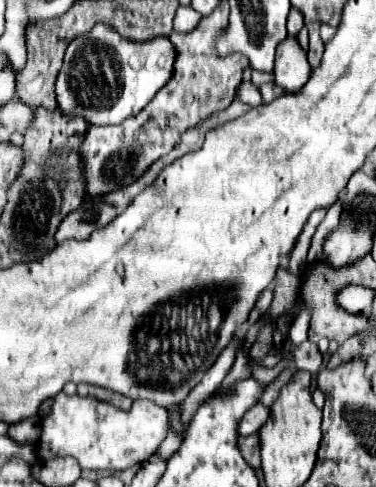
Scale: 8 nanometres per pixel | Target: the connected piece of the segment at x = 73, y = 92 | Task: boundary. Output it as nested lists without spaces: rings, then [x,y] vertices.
[[[104,23],[94,25],[90,33],[76,37],[64,57],[56,79],[56,103],[68,117],[82,117],[90,127],[118,125],[126,117],[138,115],[148,101],[170,81],[174,49],[166,37],[150,41],[130,41]]]

